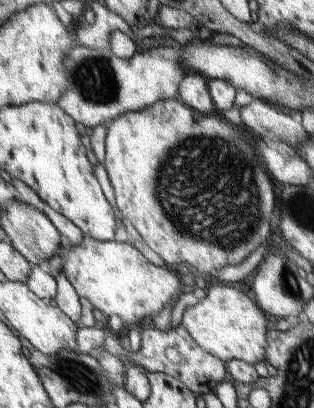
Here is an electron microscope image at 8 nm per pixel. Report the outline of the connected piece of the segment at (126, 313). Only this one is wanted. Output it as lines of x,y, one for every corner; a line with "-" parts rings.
82,236
82,240
76,246
62,244
56,250
56,256
62,260
62,270
72,282
76,294
80,300
90,302
98,312
102,312
106,318
116,314
122,324
124,322
142,322
144,318
154,318
160,308
178,294
178,278
168,268
152,266
144,260
144,256
130,244
120,242
98,242
92,236

